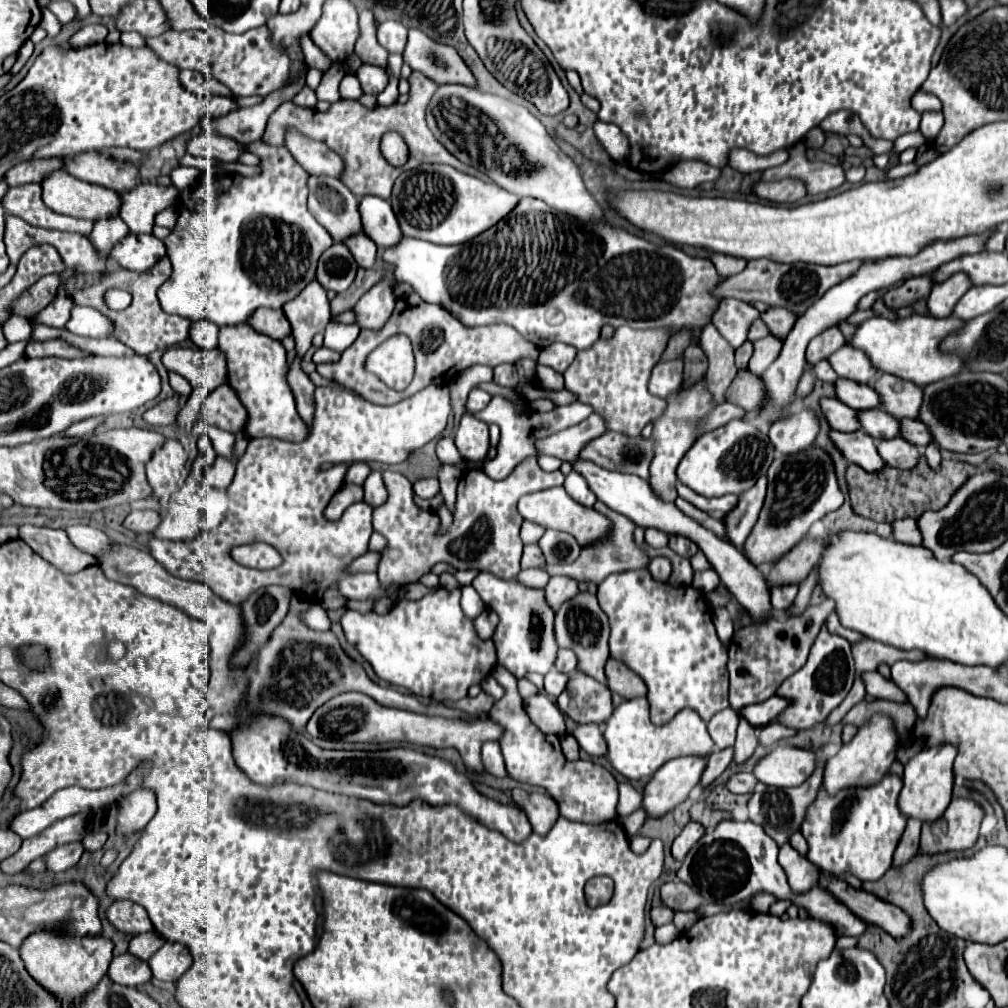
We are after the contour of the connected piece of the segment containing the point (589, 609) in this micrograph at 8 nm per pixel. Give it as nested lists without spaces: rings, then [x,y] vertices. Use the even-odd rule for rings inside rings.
[[[578,593],[574,599],[566,601],[558,611],[556,611],[556,619],[554,619],[554,635],[556,635],[556,643],[558,647],[564,649],[572,649],[578,655],[578,671],[598,679],[600,683],[606,683],[606,675],[604,675],[604,663],[610,657],[608,653],[608,617],[606,613],[600,609],[598,599],[594,593]]]

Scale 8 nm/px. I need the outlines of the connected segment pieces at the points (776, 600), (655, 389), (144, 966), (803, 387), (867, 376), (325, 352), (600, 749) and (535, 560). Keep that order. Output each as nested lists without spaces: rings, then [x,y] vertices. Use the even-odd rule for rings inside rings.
[[[786,585],[786,587],[772,587],[770,589],[770,603],[774,607],[774,611],[784,611],[792,605],[794,597],[798,593],[796,585]]]
[[[682,359],[664,361],[652,369],[648,391],[656,397],[666,397],[674,387],[678,387],[678,383],[682,383]]]
[[[118,955],[112,959],[112,965],[108,969],[108,977],[126,987],[138,987],[142,983],[148,983],[152,979],[152,971],[146,961],[136,959],[134,955]]]
[[[804,373],[804,375],[802,375],[802,379],[800,379],[800,383],[798,383],[796,397],[798,397],[798,399],[800,399],[800,397],[806,397],[806,395],[812,391],[812,385],[814,385],[812,375],[810,375],[810,373]]]
[[[844,345],[834,355],[830,355],[830,365],[838,373],[838,377],[846,377],[858,383],[868,383],[876,375],[876,367],[866,359],[864,351],[858,351],[856,347]]]
[[[320,347],[320,349],[316,349],[316,353],[314,353],[314,363],[318,365],[318,363],[334,363],[334,361],[338,361],[340,359],[340,353],[336,353],[336,351],[332,351],[332,349],[326,349],[326,347]]]
[[[594,723],[592,725],[578,725],[574,731],[574,737],[580,743],[580,747],[592,757],[602,757],[608,751],[604,735],[600,733],[600,727]]]
[[[526,545],[524,555],[522,555],[522,569],[532,569],[532,567],[544,567],[544,555],[538,545]]]

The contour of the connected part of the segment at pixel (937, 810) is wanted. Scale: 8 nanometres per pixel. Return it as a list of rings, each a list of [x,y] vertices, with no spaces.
[[[938,745],[930,747],[916,757],[910,759],[910,763],[904,767],[904,787],[898,797],[898,807],[908,819],[922,819],[922,821],[934,821],[942,817],[942,811],[952,801],[952,763],[956,757],[956,749],[952,745]]]

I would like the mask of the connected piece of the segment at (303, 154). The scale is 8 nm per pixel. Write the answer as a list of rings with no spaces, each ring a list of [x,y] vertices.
[[[292,127],[286,129],[284,147],[310,175],[340,177],[342,173],[342,159],[334,151],[330,151],[324,143],[314,141]]]

